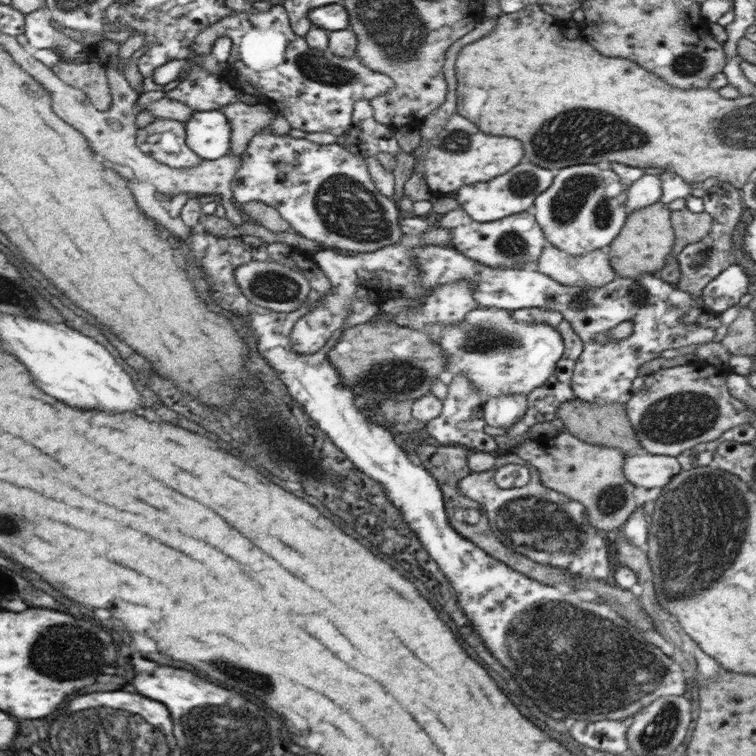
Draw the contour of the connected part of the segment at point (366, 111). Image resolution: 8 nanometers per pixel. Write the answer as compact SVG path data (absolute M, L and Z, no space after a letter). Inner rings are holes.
M362 97L354 103L350 125L342 140L343 145L349 147L348 151L364 158L378 153L395 156L401 151L394 134L396 129L380 124L374 118L370 100Z

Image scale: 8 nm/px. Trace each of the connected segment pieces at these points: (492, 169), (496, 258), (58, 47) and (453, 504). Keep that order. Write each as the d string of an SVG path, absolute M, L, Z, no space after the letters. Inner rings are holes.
M458 113L450 116L447 122L439 131L438 137L427 142L427 152L421 156L425 169L424 178L430 191L446 195L466 185L488 182L506 174L524 158L522 142L518 142L516 138L484 134L474 122L458 116Z
M462 208L443 214L436 226L442 226L450 232L450 241L446 248L458 250L466 258L480 262L489 268L520 269L535 265L543 248L547 245L542 227L537 223L531 210L499 218L492 222L476 222Z
M46 7L34 10L25 16L25 33L29 44L39 48L50 48L61 55L64 61L82 62L90 49L58 31L49 18Z
M415 444L414 452L418 454L421 466L424 466L424 469L438 482L448 518L450 512L452 514L456 512L454 508L480 508L478 502L467 498L459 490L460 480L471 474L468 467L470 454L468 448L456 444L441 446Z

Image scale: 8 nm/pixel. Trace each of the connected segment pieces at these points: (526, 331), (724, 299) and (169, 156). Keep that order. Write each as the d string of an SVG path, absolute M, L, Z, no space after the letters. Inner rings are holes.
M476 308L466 314L466 318L458 324L448 324L448 326L430 324L424 326L423 330L428 332L432 341L436 341L442 347L444 355L448 357L446 370L453 374L453 378L458 373L468 375L474 387L480 389L480 396L484 402L494 396L508 393L528 396L532 389L542 386L555 372L557 362L562 358L565 348L563 338L554 326L538 322L518 322L512 312L502 308Z
M732 262L704 287L700 299L714 313L721 314L739 302L748 292L748 286L750 286L748 274L742 270L742 266Z
M156 119L145 128L139 128L136 145L145 155L174 169L194 168L203 161L186 144L186 126L180 121Z

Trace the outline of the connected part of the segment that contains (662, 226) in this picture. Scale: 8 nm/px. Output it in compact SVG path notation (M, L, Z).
M661 200L630 211L622 230L608 246L610 265L617 277L637 278L640 274L654 275L663 268L666 256L671 253L676 242L670 214L670 208Z

